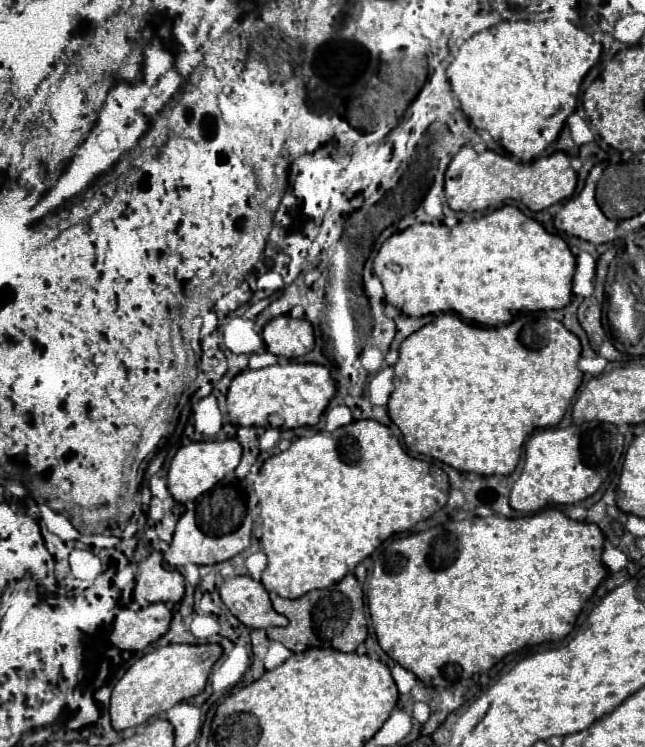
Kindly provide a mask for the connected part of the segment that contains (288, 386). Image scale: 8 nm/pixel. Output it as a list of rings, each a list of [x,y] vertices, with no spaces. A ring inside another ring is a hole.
[[[286,363],[270,365],[264,369],[244,369],[230,383],[230,393],[226,393],[228,421],[232,425],[256,425],[268,427],[268,417],[280,413],[284,417],[284,427],[314,427],[326,409],[326,403],[334,395],[336,387],[330,371],[316,363]]]

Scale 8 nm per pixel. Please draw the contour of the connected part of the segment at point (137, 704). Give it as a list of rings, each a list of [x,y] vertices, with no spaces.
[[[218,643],[202,645],[164,645],[140,657],[114,685],[110,699],[110,717],[116,731],[146,723],[150,717],[166,713],[176,703],[198,695],[208,683],[212,665],[223,653]]]

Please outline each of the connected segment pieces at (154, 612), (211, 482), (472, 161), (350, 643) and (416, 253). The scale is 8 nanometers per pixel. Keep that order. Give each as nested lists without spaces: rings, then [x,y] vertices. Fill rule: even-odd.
[[[152,603],[146,607],[126,605],[116,617],[120,617],[120,623],[110,629],[110,643],[122,651],[146,649],[168,631],[172,619],[170,609],[164,603]]]
[[[236,439],[198,441],[198,443],[188,443],[180,447],[168,469],[168,489],[174,501],[180,501],[180,503],[194,501],[204,491],[210,491],[214,485],[219,484],[227,474],[238,467],[240,457],[242,457],[242,445]]]
[[[464,145],[454,155],[446,171],[444,189],[448,195],[448,205],[454,211],[476,211],[476,207],[488,209],[488,203],[492,203],[492,195],[496,195],[496,199],[522,201],[526,207],[530,207],[530,211],[540,211],[556,201],[574,195],[576,171],[570,167],[570,157],[566,153],[552,153],[548,157],[534,159],[534,163],[528,163],[498,155],[488,149],[476,153],[472,145]]]
[[[348,573],[340,583],[336,583],[336,587],[310,591],[300,599],[284,599],[284,597],[272,595],[272,607],[276,607],[276,613],[282,613],[288,617],[288,625],[268,627],[266,629],[268,639],[280,641],[286,649],[294,653],[302,653],[310,647],[330,647],[336,651],[350,653],[366,639],[366,633],[368,633],[366,617],[362,611],[364,609],[362,591],[352,573]]]
[[[512,205],[496,209],[494,213],[482,215],[474,221],[458,221],[454,227],[444,223],[414,223],[404,231],[390,235],[374,259],[374,275],[384,285],[386,301],[398,311],[412,317],[428,313],[456,313],[488,327],[509,323],[526,313],[564,307],[572,295],[574,267],[576,259],[566,241],[544,231],[540,223],[526,217]],[[388,265],[396,265],[398,271],[390,271]]]

